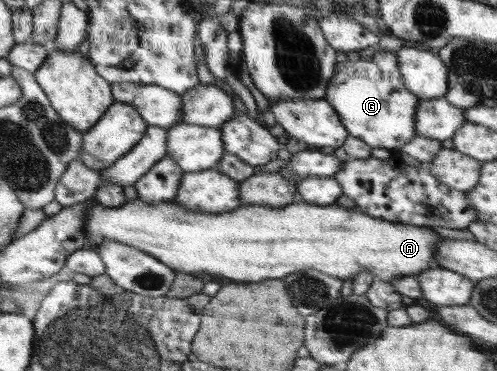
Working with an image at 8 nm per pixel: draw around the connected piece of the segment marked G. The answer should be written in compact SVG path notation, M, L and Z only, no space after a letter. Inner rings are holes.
M377 48L369 60L341 62L336 67L336 74L333 74L332 80L329 82L324 99L335 107L349 134L363 140L372 148L387 148L395 152L416 136L416 111L421 98L405 87L395 51L383 51L383 49Z

